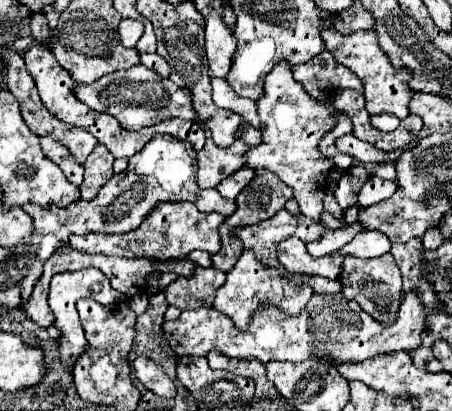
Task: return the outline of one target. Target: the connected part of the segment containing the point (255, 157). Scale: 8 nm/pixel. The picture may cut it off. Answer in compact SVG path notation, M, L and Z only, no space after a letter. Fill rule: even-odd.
M283 61L265 79L265 97L257 101L259 117L263 123L263 143L251 147L245 153L245 163L259 171L273 171L283 183L287 183L299 203L299 211L305 217L319 221L323 211L323 197L327 191L327 173L333 163L319 151L319 139L323 139L335 125L337 119L331 109L323 107L319 101L311 99L303 87L293 79L291 67Z

